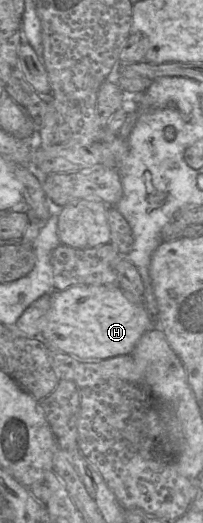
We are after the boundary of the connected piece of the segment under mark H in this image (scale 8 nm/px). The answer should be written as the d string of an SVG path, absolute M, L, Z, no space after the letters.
M78 285L50 292L51 306L40 338L51 350L79 361L129 355L153 322L145 305L130 302L118 285Z

